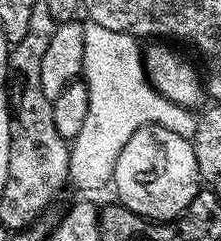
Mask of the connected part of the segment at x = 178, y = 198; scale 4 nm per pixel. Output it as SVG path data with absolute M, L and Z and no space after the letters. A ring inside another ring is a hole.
M156 124L137 130L137 134L133 134L133 138L121 146L121 154L117 154L111 175L111 184L119 195L116 196L118 203L133 214L160 222L176 220L186 213L187 207L201 190L199 183L201 177L197 170L197 158L193 158L190 139Z

